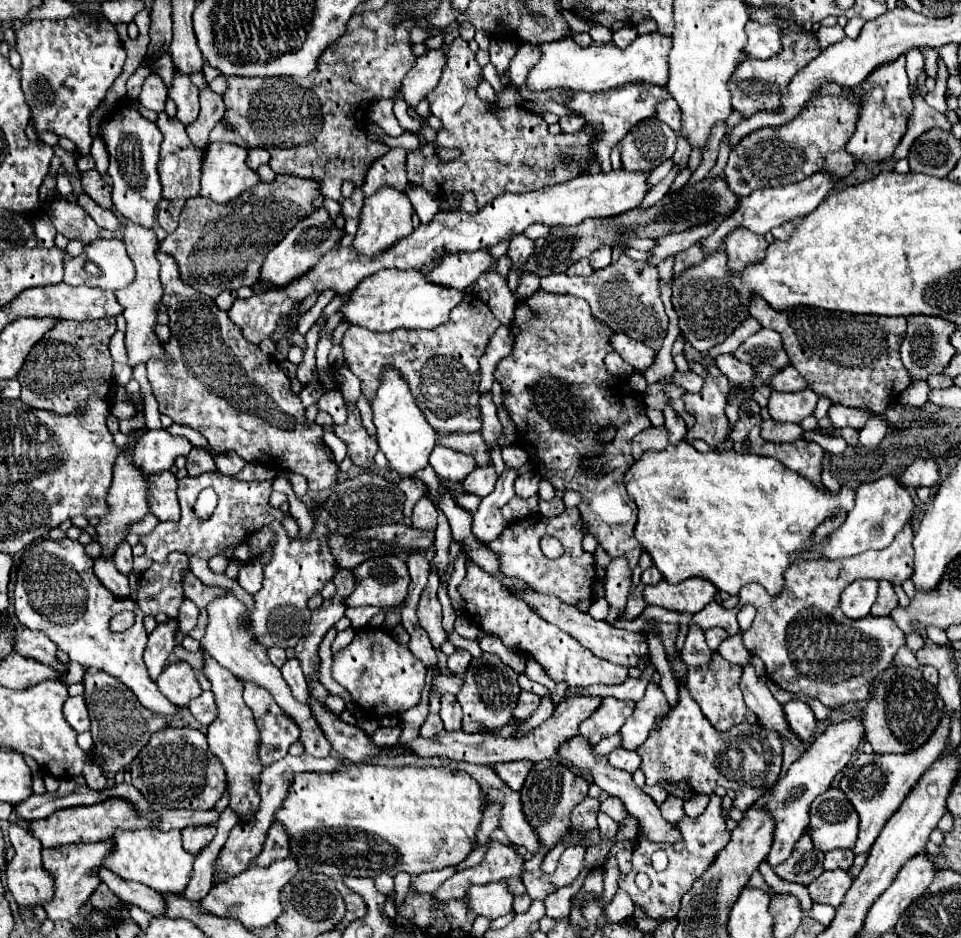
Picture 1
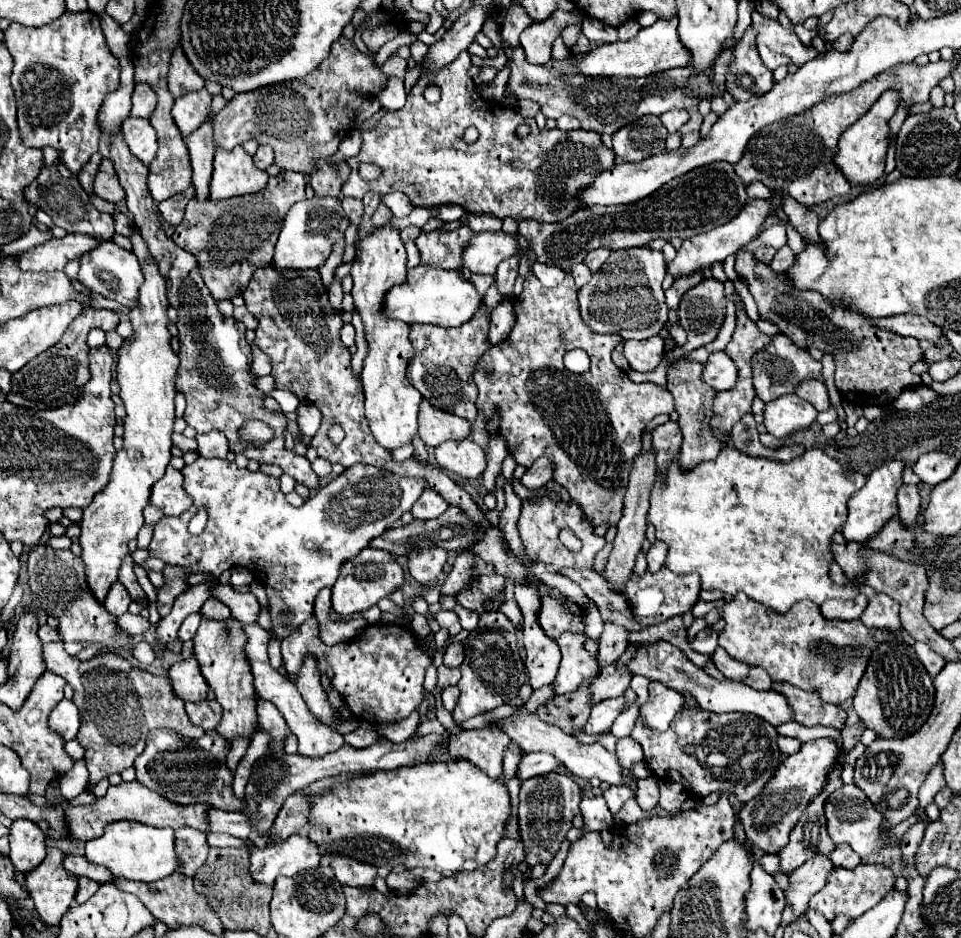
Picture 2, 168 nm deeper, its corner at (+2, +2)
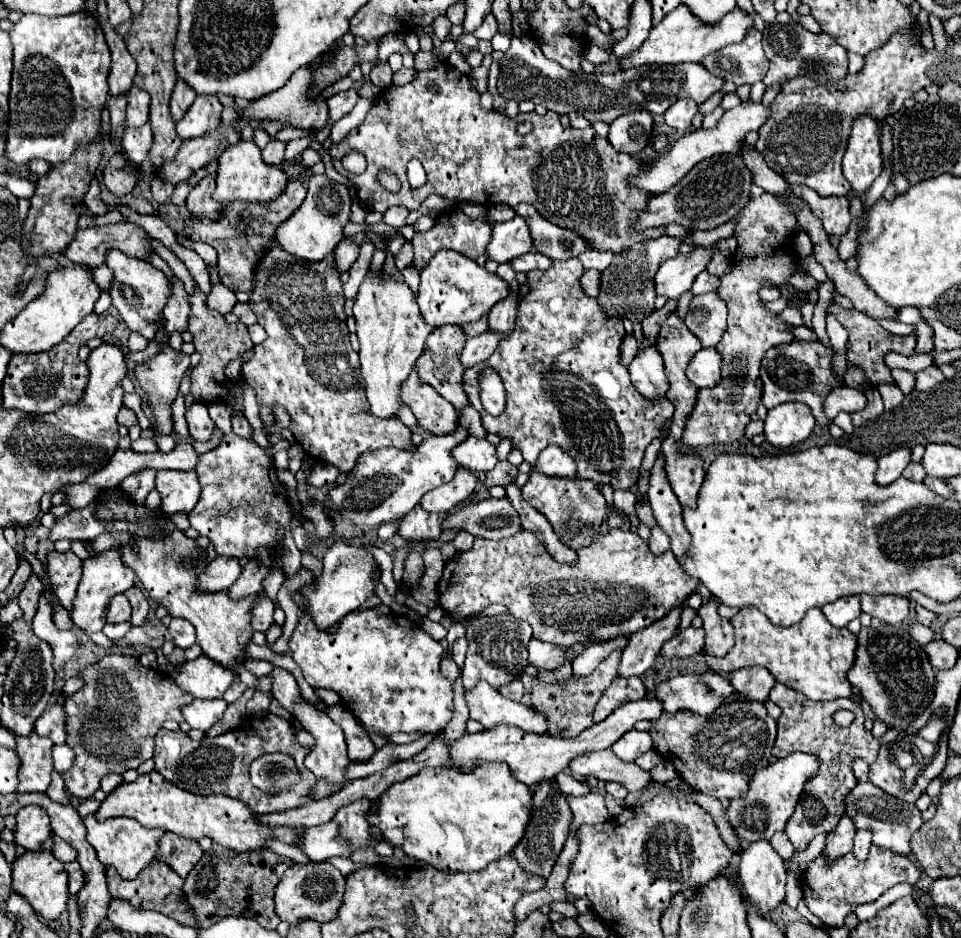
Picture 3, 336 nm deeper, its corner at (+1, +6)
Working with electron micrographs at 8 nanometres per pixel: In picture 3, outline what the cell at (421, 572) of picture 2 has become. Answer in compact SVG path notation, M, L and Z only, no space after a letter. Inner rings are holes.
M420 505L400 519L400 535L408 541L434 541L440 537L446 513L428 513Z

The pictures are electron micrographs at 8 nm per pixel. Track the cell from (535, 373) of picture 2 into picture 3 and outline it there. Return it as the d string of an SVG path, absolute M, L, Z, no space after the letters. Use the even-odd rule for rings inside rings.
M578 259L552 261L550 269L528 273L530 293L518 307L514 333L508 341L500 341L484 365L464 371L462 387L480 413L482 427L510 437L512 447L520 449L530 465L544 447L558 445L574 457L580 479L630 489L638 481L646 447L672 417L672 405L666 397L656 405L644 405L632 389L628 367L620 363L622 321L604 313L598 301L582 291L582 273ZM484 369L494 369L504 381L506 409L498 417L488 415L480 403L478 379Z

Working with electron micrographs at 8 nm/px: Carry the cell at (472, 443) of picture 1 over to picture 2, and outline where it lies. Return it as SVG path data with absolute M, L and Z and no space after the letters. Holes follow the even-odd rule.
M421 401L419 407L419 437L429 447L441 445L445 439L463 441L471 435L471 423L451 413L439 413L439 409Z

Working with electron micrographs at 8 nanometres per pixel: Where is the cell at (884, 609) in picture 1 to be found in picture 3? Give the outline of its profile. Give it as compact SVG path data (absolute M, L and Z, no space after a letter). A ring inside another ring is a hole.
M860 595L862 613L880 619L888 625L900 625L910 615L910 601L898 595Z

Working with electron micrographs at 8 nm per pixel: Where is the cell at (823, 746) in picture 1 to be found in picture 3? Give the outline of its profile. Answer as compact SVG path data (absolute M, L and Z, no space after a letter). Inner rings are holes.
M792 753L790 757L778 759L772 765L760 769L752 777L748 793L744 797L730 799L730 805L726 807L728 821L734 827L736 835L742 841L754 843L760 839L770 839L776 831L784 831L788 817L794 813L794 807L802 793L804 783L808 781L808 777L812 777L812 773L816 773L818 767L820 767L820 761L816 761L812 755Z

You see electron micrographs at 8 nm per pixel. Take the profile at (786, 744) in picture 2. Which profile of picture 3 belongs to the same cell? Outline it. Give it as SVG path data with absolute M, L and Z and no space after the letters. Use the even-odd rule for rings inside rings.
M776 683L770 693L770 701L774 701L782 709L782 715L778 719L778 737L776 737L772 755L788 757L796 751L802 751L802 753L812 753L820 759L818 773L812 779L808 779L808 783L804 785L804 791L796 805L796 811L792 813L792 817L786 823L786 835L790 837L792 845L796 847L796 851L804 851L818 833L830 833L834 829L834 825L840 821L840 817L844 813L844 797L858 783L854 777L854 771L852 771L852 761L856 757L860 757L868 765L872 765L878 757L878 749L884 743L894 741L898 737L898 731L888 729L884 733L884 737L876 739L870 731L866 731L864 713L852 699L810 701L800 691L794 691L794 689L788 689L786 685ZM838 709L850 709L856 715L856 719L850 727L840 727L834 723L832 715Z

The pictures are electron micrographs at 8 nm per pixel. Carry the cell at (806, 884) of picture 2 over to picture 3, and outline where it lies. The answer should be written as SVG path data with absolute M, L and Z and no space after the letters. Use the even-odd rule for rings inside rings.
M846 813L842 815L840 823L836 825L836 829L828 835L828 841L826 841L826 849L822 851L824 857L828 857L828 861L832 859L838 859L846 853L852 851L852 841L854 841L854 835L856 835L856 825L852 821L852 817L848 817Z

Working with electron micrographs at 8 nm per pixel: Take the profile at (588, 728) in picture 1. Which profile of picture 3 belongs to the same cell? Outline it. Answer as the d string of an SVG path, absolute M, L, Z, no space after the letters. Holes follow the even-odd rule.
M616 677L612 685L600 697L594 711L594 721L596 723L604 721L618 705L628 703L628 701L638 701L644 695L646 695L646 689L640 677Z

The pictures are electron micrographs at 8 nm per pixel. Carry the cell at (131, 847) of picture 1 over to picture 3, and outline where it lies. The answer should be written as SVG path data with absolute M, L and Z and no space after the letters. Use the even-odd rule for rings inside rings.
M90 813L90 815L82 817L82 821L86 825L86 839L96 849L100 863L104 863L106 867L114 867L118 871L118 875L122 875L124 879L136 877L136 873L140 873L140 869L144 869L144 865L148 865L148 861L152 861L156 857L158 839L164 835L164 829L148 829L128 817L96 821L96 815Z

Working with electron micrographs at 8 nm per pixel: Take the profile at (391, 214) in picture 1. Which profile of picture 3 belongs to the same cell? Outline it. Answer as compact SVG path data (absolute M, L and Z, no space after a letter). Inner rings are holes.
M368 273L364 283L360 285L358 297L354 301L354 317L356 317L356 335L360 339L360 365L362 377L366 381L366 395L376 417L388 419L396 415L400 409L400 383L412 371L416 359L424 351L424 343L428 335L434 331L430 327L414 303L414 295L406 283L398 283L388 279L382 273L378 279L374 273Z

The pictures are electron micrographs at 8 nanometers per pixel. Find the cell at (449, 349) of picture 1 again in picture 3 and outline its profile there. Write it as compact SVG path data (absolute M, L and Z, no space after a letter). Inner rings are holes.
M458 325L436 327L434 333L426 341L424 353L416 361L416 369L418 369L420 379L426 381L428 385L432 385L456 409L462 409L468 403L468 399L464 399L464 389L462 389L464 369L460 365L460 349L464 349L464 343L466 343L466 337L464 337L462 327L458 327Z

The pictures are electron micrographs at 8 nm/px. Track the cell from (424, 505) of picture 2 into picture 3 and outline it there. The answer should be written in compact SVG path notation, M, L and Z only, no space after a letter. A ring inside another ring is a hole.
M458 467L454 479L446 485L430 489L422 497L420 505L422 505L422 509L428 509L430 513L450 511L472 495L472 491L476 489L476 483L478 483L478 475L474 471L470 471L466 467Z

